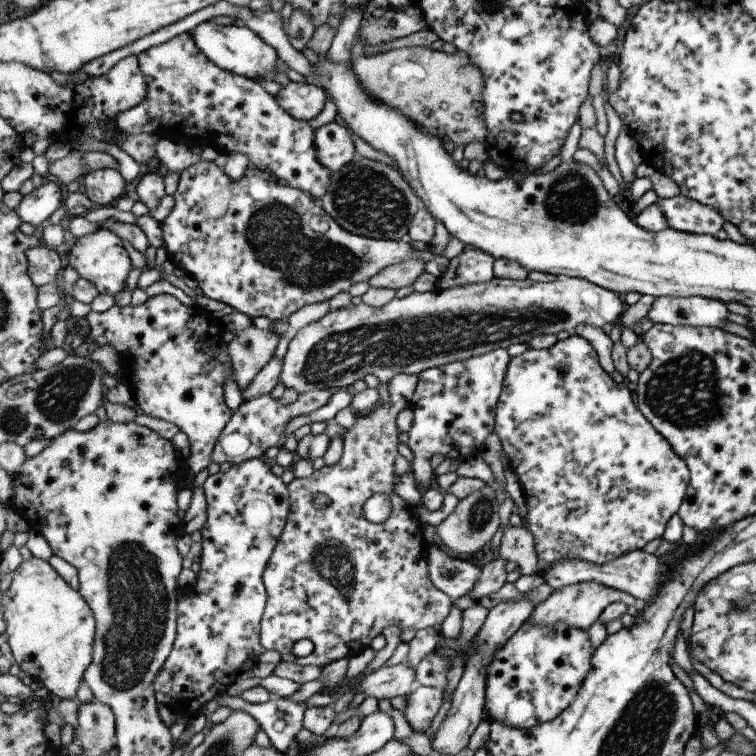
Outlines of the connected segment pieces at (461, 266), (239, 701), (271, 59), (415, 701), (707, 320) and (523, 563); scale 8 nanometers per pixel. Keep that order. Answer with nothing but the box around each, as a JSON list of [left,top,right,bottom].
[[441,246,495,288],[219,693,307,752],[193,21,280,81],[404,683,443,733],[649,296,727,329],[495,526,539,576]]

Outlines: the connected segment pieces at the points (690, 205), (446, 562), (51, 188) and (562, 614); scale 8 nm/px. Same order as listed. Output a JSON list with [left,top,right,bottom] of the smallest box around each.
[[656,196,724,236],[428,545,483,600],[16,178,65,227],[530,581,645,630]]

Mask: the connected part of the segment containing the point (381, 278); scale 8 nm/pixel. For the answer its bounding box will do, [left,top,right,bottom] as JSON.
[369,256,425,290]

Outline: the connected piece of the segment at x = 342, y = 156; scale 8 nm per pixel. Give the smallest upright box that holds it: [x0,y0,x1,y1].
[316,124,358,173]

